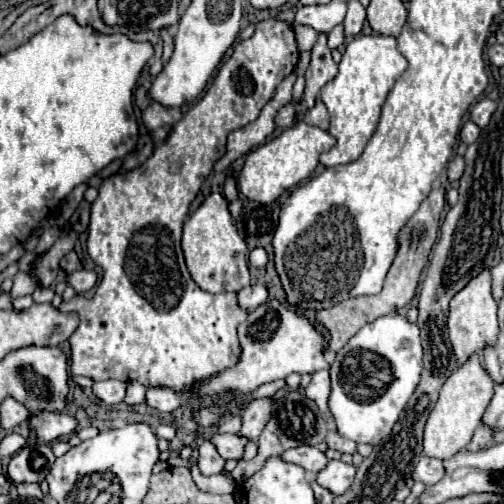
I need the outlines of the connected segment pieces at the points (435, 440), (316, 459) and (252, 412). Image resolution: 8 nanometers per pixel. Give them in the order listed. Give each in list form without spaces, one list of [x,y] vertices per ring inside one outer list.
[[[472,356],[464,366],[460,366],[442,386],[440,398],[434,406],[434,410],[428,416],[426,428],[424,428],[424,456],[448,460],[456,452],[460,452],[472,438],[474,430],[480,426],[480,418],[484,410],[490,404],[494,392],[492,380],[488,380],[488,374],[484,372],[478,356]]]
[[[316,446],[290,448],[288,452],[282,454],[282,460],[290,462],[290,464],[298,464],[298,466],[302,466],[304,470],[308,470],[312,474],[320,472],[328,464],[328,458]]]
[[[270,398],[264,400],[252,400],[246,408],[246,412],[242,414],[242,428],[238,430],[238,436],[256,442],[260,432],[264,430],[264,424],[268,422],[272,410],[272,402]]]

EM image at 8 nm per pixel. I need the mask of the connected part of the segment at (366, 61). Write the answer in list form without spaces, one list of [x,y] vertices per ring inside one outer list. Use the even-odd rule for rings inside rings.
[[[356,36],[346,46],[338,64],[338,74],[320,92],[330,112],[328,132],[338,140],[332,150],[320,156],[320,164],[324,164],[326,168],[334,168],[360,158],[378,126],[380,108],[386,102],[388,92],[406,68],[408,60],[398,52],[396,38],[392,36]]]

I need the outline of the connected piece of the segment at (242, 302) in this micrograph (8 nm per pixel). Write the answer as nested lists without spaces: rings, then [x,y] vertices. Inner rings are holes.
[[[254,284],[254,286],[248,286],[248,288],[238,292],[238,306],[246,312],[256,310],[266,300],[268,300],[268,290],[262,284]]]

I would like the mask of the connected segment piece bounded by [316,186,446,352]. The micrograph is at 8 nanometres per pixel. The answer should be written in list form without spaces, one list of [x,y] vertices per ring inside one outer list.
[[[438,186],[430,192],[430,196],[424,200],[424,204],[418,208],[418,212],[412,216],[412,220],[406,224],[406,228],[400,232],[400,252],[396,254],[396,260],[386,276],[384,288],[380,294],[374,296],[360,296],[356,300],[346,300],[344,304],[336,304],[334,308],[328,310],[320,310],[316,314],[316,326],[320,330],[328,332],[328,350],[330,352],[338,352],[342,346],[346,346],[346,342],[368,322],[376,320],[378,316],[384,314],[392,314],[404,306],[408,306],[416,294],[416,286],[422,274],[422,268],[428,260],[428,254],[436,242],[438,236],[438,220],[440,220],[440,212],[446,204],[444,198],[444,188]]]

